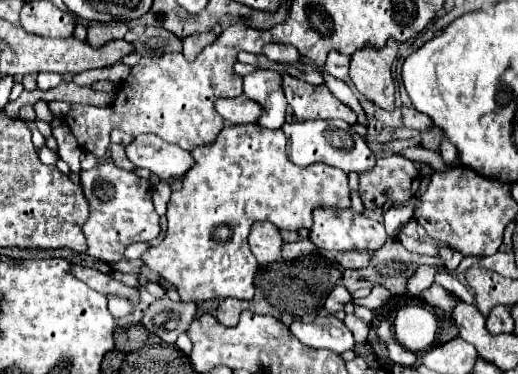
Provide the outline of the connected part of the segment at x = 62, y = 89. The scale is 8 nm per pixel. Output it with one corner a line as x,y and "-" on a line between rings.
60,83
52,91
42,93
42,99
46,101
68,101
68,103
88,103
96,107
106,107
114,103
114,93
98,93
90,87
80,87
76,83

